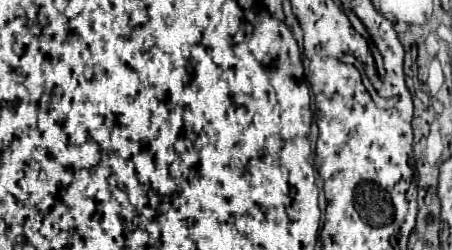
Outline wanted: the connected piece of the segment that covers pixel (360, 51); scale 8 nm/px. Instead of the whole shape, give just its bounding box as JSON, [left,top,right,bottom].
[348,32,380,76]

